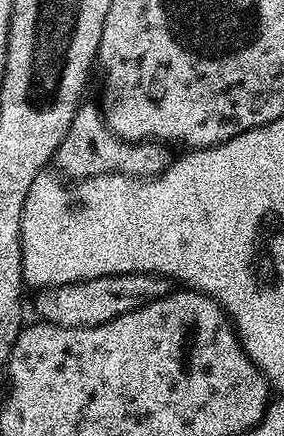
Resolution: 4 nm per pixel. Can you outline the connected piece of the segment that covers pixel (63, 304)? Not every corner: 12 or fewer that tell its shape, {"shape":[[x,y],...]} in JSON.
{"shape":[[121,273],[34,292],[40,320],[105,325],[172,291],[164,275]]}

